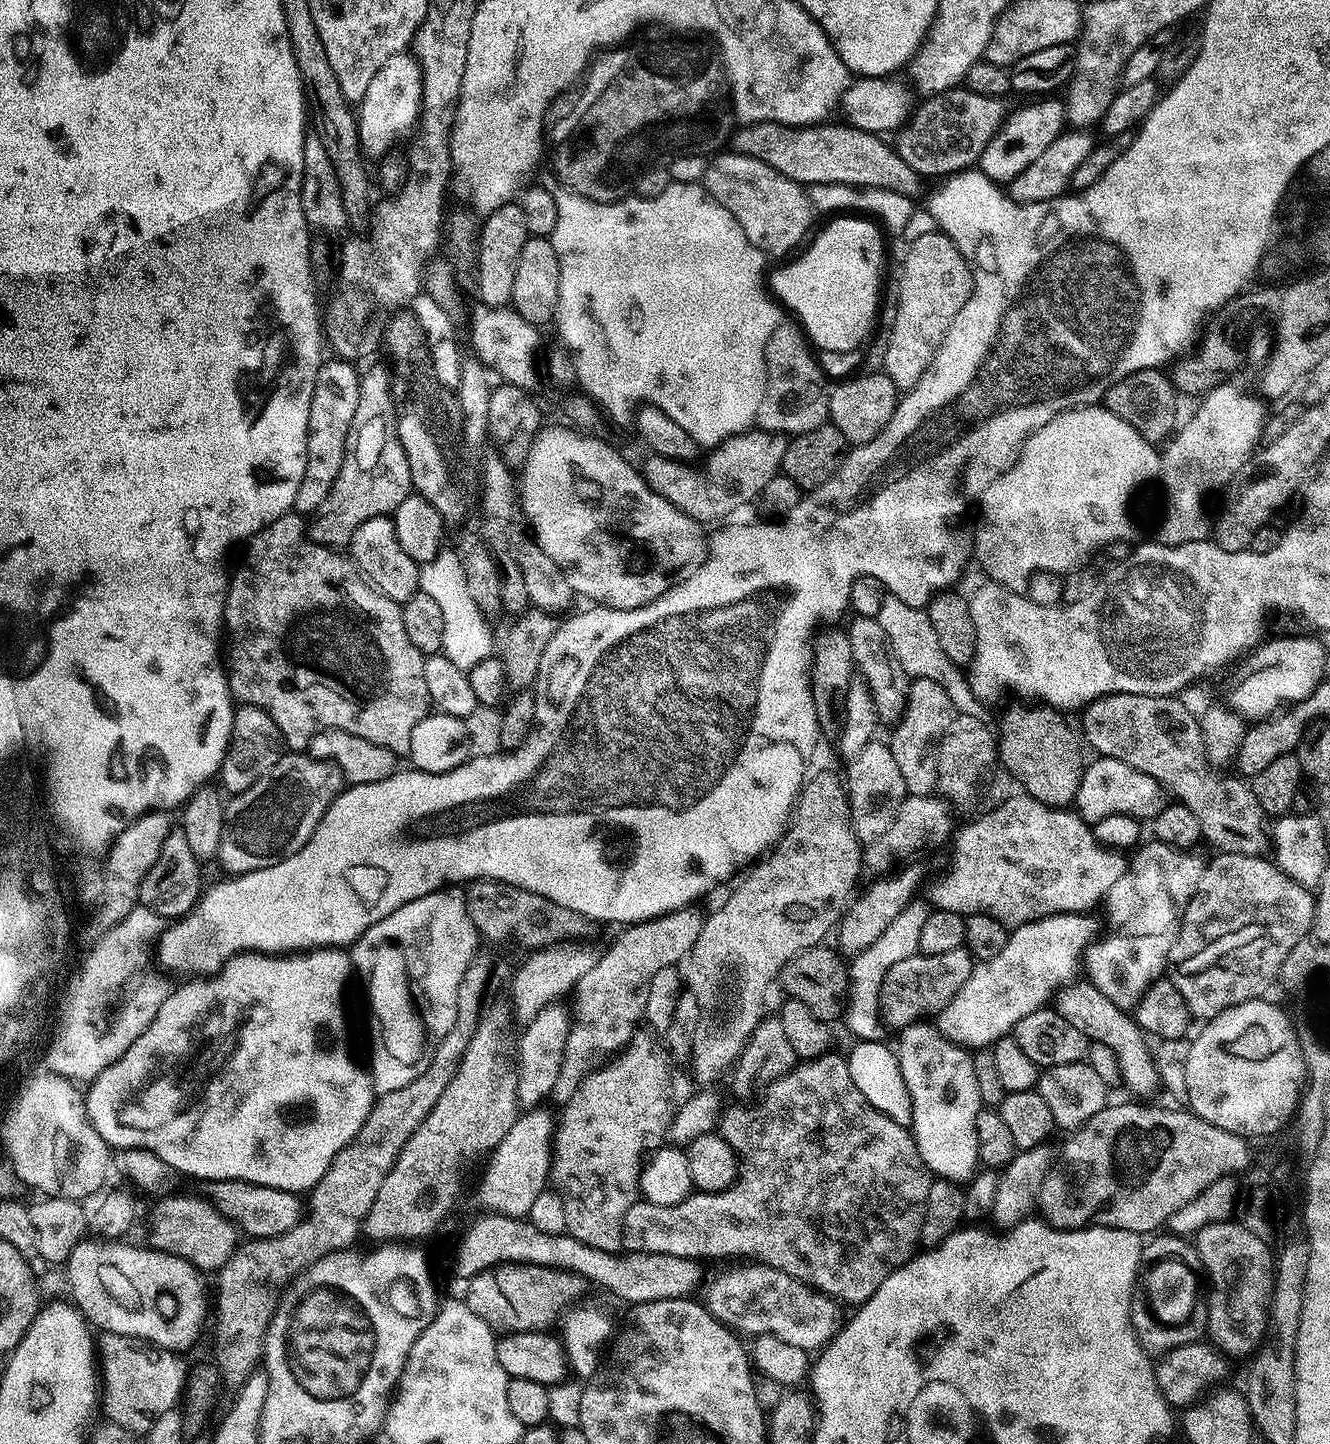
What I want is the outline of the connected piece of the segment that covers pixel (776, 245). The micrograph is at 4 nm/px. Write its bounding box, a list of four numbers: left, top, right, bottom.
[702,150,814,257]

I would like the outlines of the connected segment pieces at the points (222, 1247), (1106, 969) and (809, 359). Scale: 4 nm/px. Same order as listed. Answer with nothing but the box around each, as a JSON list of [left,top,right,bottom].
[[148,1195,238,1273],[1082,843,1205,1010],[755,323,829,434]]

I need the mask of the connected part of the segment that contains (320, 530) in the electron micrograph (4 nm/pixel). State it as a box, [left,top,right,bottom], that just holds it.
[306,364,414,550]

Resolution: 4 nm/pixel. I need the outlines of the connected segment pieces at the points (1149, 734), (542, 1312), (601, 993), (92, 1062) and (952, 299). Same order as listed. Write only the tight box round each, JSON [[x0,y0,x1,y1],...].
[[1082,692,1270,856],[467,1264,586,1334],[549,907,704,1107],[49,906,169,1082],[884,230,972,390]]

